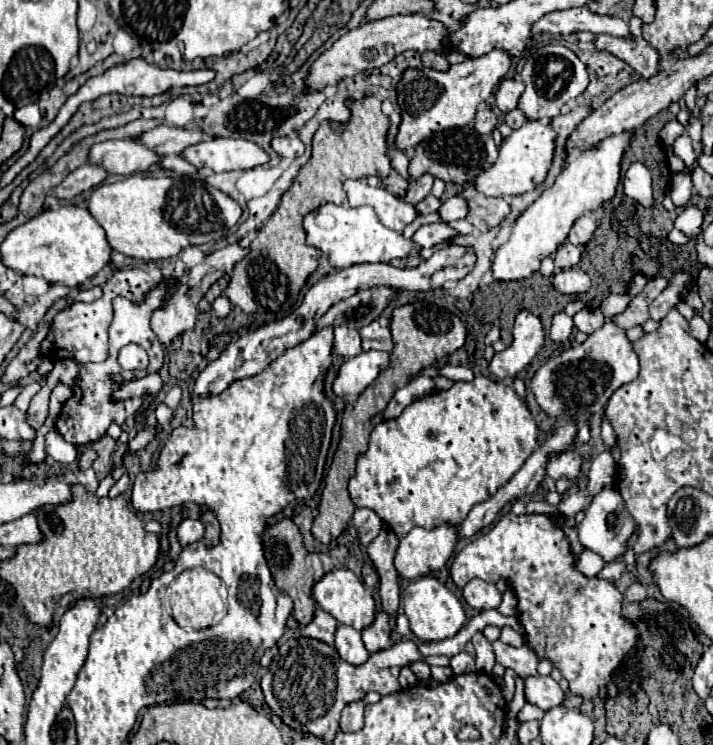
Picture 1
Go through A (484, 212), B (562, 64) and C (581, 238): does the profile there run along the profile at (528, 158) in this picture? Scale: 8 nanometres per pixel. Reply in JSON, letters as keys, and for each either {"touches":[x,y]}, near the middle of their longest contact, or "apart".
{"A":{"touches":[488,195]},"B":{"touches":[540,120]},"C":"apart"}

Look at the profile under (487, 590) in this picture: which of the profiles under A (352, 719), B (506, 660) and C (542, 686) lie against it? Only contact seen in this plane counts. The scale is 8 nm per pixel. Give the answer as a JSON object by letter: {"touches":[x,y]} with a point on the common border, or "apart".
{"A":"apart","B":"apart","C":"apart"}

